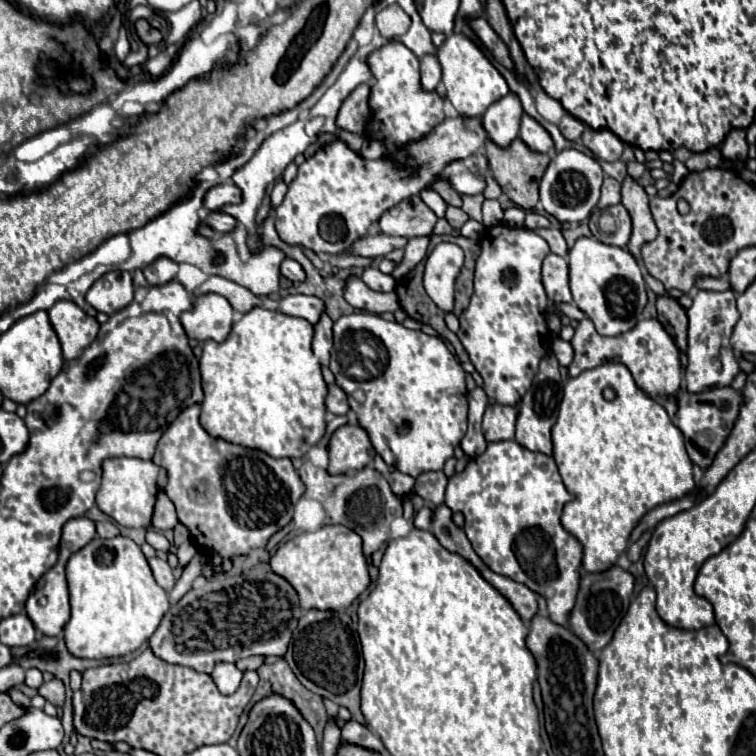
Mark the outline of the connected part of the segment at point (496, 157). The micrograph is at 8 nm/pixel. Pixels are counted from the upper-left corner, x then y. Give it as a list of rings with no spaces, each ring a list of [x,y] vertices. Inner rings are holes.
[[[487,139],[487,143],[485,143],[485,155],[487,155],[487,161],[489,161],[489,169],[493,173],[493,179],[499,183],[499,187],[503,189],[503,193],[517,207],[521,207],[525,211],[535,209],[535,205],[539,203],[539,179],[541,179],[543,171],[547,169],[549,157],[543,155],[543,153],[531,151],[521,139],[515,139],[509,149],[495,147],[495,143],[491,143],[491,139]]]

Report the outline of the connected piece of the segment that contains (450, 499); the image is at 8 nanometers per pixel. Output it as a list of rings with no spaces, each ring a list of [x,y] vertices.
[[[517,441],[489,443],[485,453],[473,457],[463,473],[457,473],[449,479],[445,505],[451,511],[461,511],[465,515],[465,533],[481,557],[481,561],[497,575],[505,575],[517,583],[523,583],[531,591],[547,599],[549,619],[561,627],[569,629],[571,609],[579,591],[579,569],[583,561],[583,545],[577,537],[563,529],[559,517],[563,505],[569,503],[573,495],[565,489],[561,475],[553,457],[543,453],[533,453],[521,447]]]

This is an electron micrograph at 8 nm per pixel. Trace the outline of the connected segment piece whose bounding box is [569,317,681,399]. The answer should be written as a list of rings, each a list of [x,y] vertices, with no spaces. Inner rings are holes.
[[[585,317],[575,327],[571,345],[575,349],[575,359],[569,365],[569,377],[577,377],[581,371],[593,369],[605,361],[617,361],[617,363],[623,363],[631,371],[635,383],[653,399],[673,395],[681,389],[679,349],[675,345],[673,337],[667,333],[667,329],[657,319],[639,321],[627,335],[603,337],[595,331],[593,323]]]

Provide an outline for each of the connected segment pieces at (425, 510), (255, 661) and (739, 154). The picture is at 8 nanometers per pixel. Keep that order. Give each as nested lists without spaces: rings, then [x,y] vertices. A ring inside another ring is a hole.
[[[423,507],[416,513],[414,526],[421,530],[427,530],[431,524],[432,510],[429,507]]]
[[[247,657],[247,659],[239,659],[239,661],[236,662],[236,666],[238,669],[241,669],[242,672],[245,672],[247,670],[254,670],[256,671],[263,665],[263,661],[265,661],[265,657]],[[241,663],[245,663],[245,665],[241,665]]]
[[[735,129],[727,135],[727,139],[721,145],[721,153],[725,159],[739,159],[745,161],[747,159],[747,141],[745,141],[745,131],[743,129]]]

